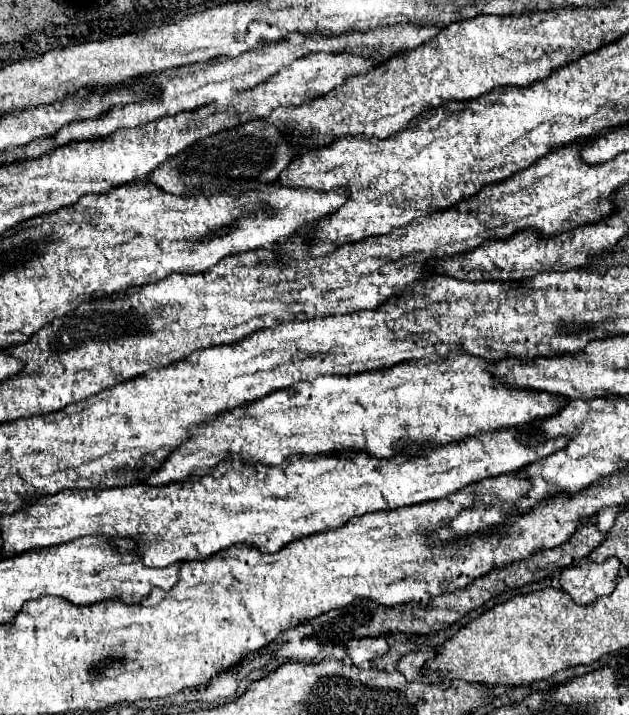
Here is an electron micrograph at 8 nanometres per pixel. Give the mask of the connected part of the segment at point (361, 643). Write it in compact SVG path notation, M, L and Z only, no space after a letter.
M364 637L364 639L350 639L346 643L346 651L352 659L354 665L362 665L366 661L372 661L380 655L384 655L388 651L388 643L386 637Z

